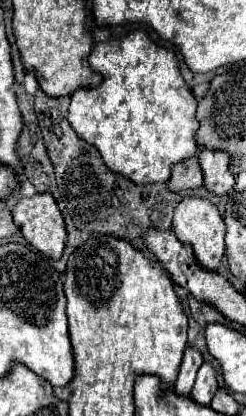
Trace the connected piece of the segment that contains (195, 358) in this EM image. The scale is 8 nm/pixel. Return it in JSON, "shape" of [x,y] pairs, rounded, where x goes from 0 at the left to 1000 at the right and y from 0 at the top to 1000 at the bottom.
{"shape":[[[764,829],[756,844],[748,844],[748,863],[740,863],[740,877],[732,877],[732,892],[724,892],[724,911],[715,911],[715,930],[707,930],[732,950],[772,950],[780,925],[789,925],[789,906],[805,897],[821,868],[829,868],[821,849],[797,834]]]}

